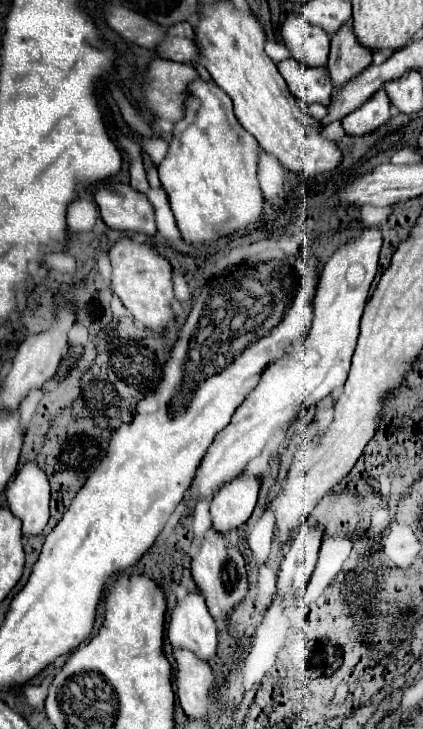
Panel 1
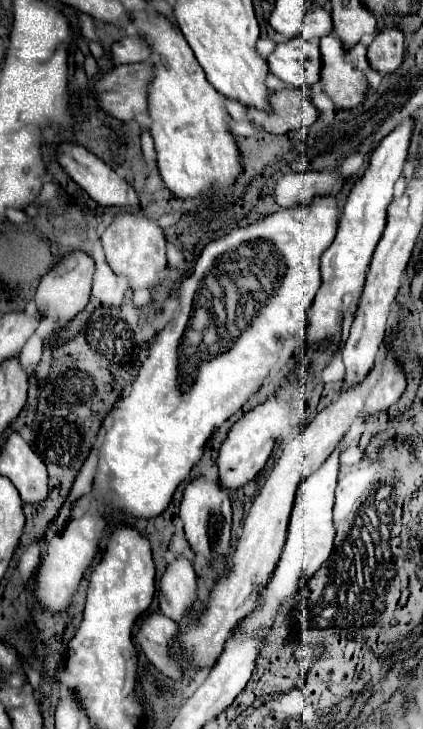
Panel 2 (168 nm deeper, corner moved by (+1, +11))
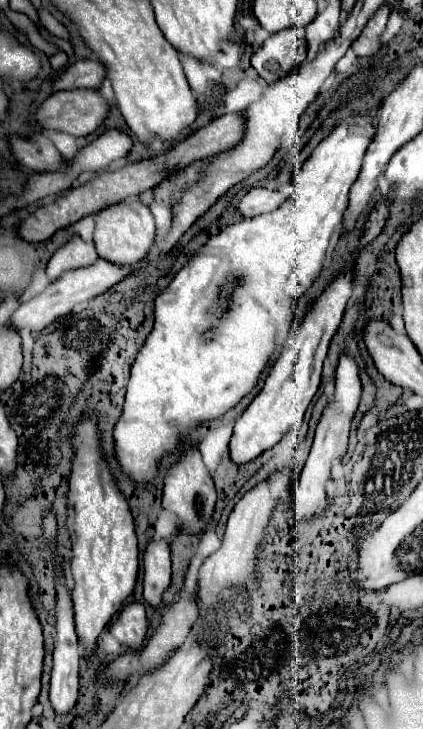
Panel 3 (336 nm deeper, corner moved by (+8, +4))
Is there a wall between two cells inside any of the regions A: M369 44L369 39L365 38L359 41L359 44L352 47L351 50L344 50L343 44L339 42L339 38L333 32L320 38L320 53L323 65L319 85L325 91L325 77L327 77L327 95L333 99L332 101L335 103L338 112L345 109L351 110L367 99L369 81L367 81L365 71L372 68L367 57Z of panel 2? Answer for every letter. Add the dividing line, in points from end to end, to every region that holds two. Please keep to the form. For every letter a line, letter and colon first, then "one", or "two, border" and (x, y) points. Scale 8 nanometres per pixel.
A: one

